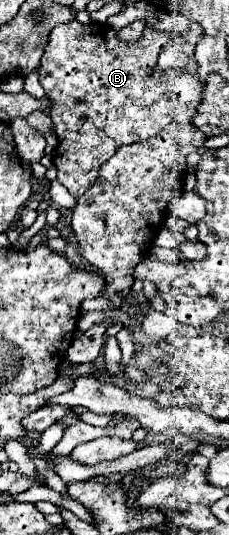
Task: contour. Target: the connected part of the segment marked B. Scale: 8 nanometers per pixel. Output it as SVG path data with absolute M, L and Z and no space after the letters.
M79 22L59 24L59 26L55 26L55 28L51 30L51 34L49 34L49 44L47 44L47 48L45 48L43 56L41 56L39 82L41 82L41 86L45 88L49 100L53 102L49 114L51 114L53 126L55 126L55 134L57 134L57 138L59 138L59 144L57 144L57 148L55 148L55 152L53 152L53 164L55 164L57 170L59 170L57 178L61 180L61 184L63 184L75 198L83 196L83 192L91 186L91 182L95 182L97 172L99 172L99 166L101 166L103 162L107 162L107 160L117 152L119 146L123 146L123 144L131 144L131 142L147 140L147 138L159 134L159 132L161 132L165 126L169 126L171 122L177 122L177 124L189 124L191 118L193 118L193 114L197 112L197 104L201 102L203 82L199 82L199 78L195 78L195 74L177 72L177 70L159 70L159 72L157 72L157 68L155 68L155 62L157 62L157 56L159 56L159 52L161 52L161 46L167 44L171 38L179 36L177 32L157 32L157 30L153 30L153 28L145 28L145 30L143 30L143 36L141 36L137 42L131 42L131 44L121 42L115 34L117 34L117 32L111 30L111 28L105 26L105 24L95 24L95 26L93 26L93 24L83 26L83 24L79 24Z

